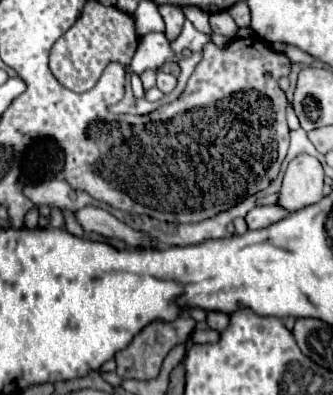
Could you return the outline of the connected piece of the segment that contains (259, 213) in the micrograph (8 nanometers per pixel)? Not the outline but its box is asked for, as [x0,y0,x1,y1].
[246,205,288,229]

